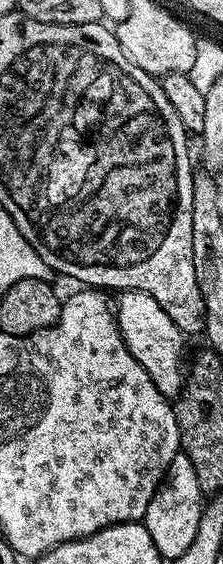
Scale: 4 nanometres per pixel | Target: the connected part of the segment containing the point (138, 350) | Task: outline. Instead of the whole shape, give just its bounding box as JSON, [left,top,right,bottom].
[113,291,185,400]

